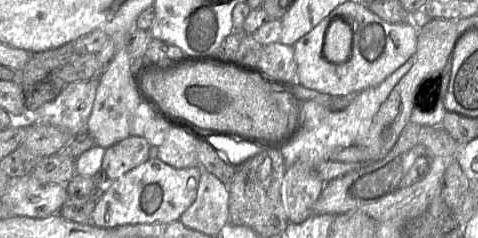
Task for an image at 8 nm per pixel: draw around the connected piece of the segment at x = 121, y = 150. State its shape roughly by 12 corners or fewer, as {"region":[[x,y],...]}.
{"region":[[144,137],[106,148],[101,169],[111,181],[148,160]]}

